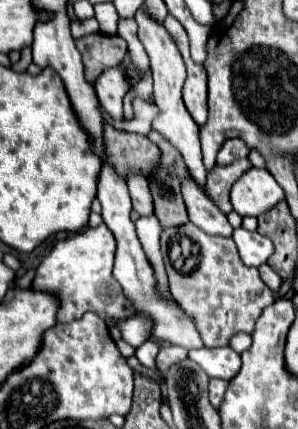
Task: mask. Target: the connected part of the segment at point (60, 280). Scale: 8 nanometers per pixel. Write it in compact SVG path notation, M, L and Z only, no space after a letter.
M102 223L100 227L84 227L74 237L68 237L64 241L58 241L54 249L44 257L44 261L36 269L36 277L32 281L34 291L48 291L58 301L58 323L70 323L74 319L80 319L86 311L96 313L98 317L114 317L124 319L132 317L134 309L130 301L124 297L120 285L112 277L112 265L114 265L114 235L110 229Z

